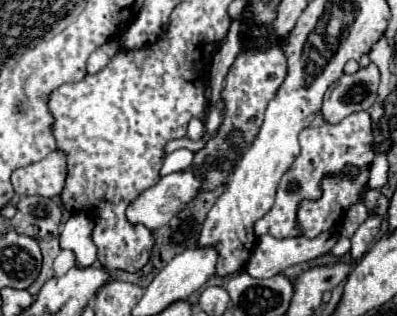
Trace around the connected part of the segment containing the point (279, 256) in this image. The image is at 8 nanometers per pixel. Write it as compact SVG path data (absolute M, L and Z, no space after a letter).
M337 230L317 236L317 240L305 240L303 236L277 240L273 236L261 236L247 262L247 272L253 278L271 278L293 264L301 264L323 256L333 248L337 240Z

